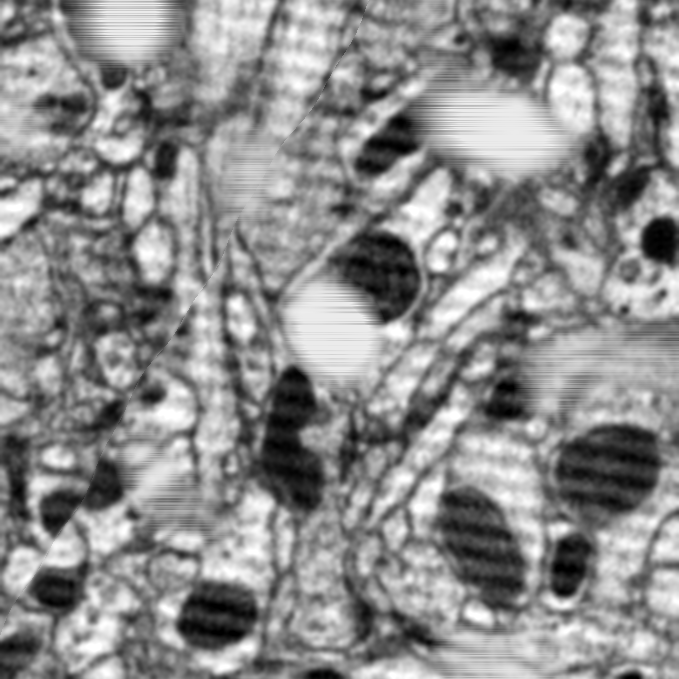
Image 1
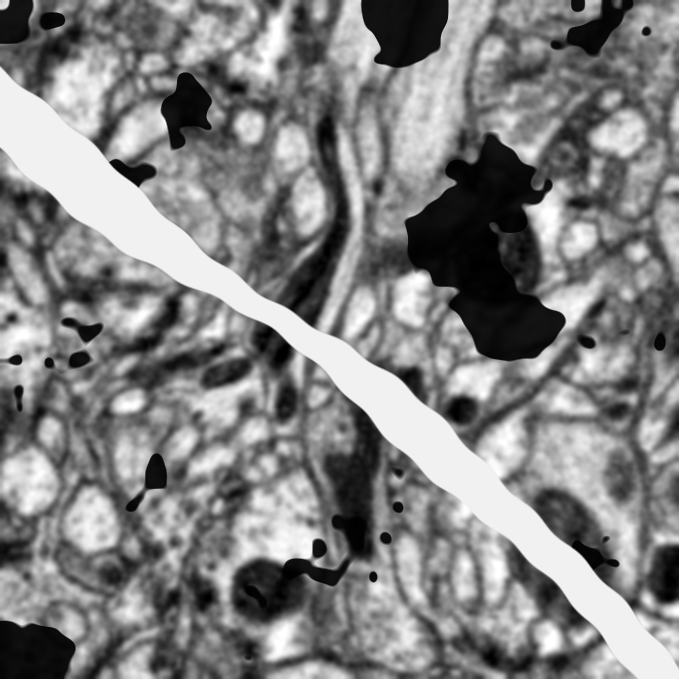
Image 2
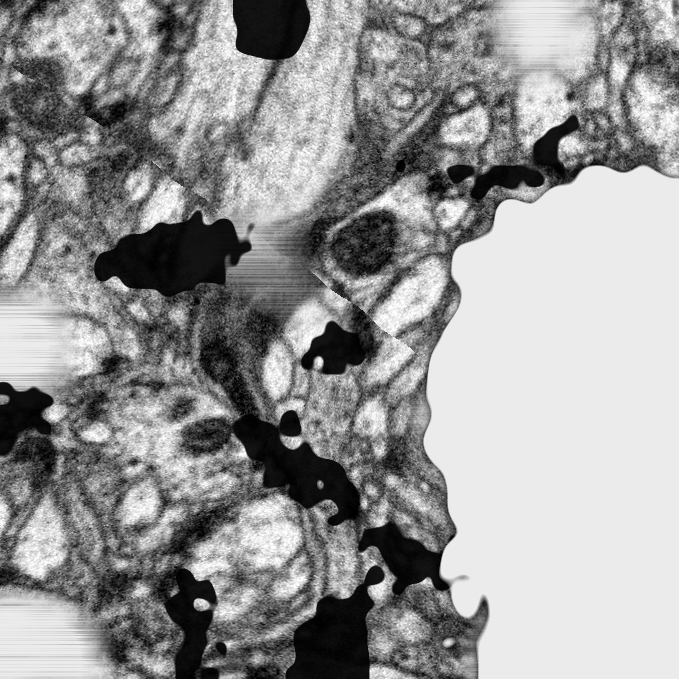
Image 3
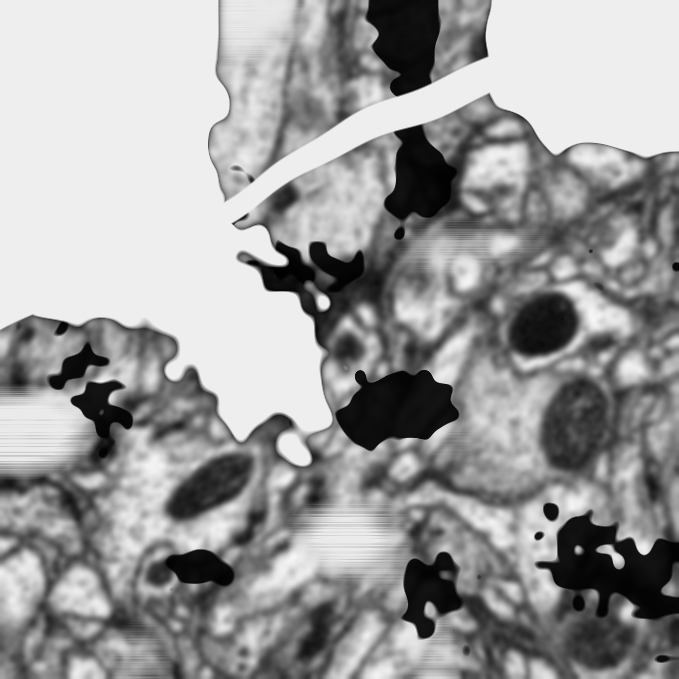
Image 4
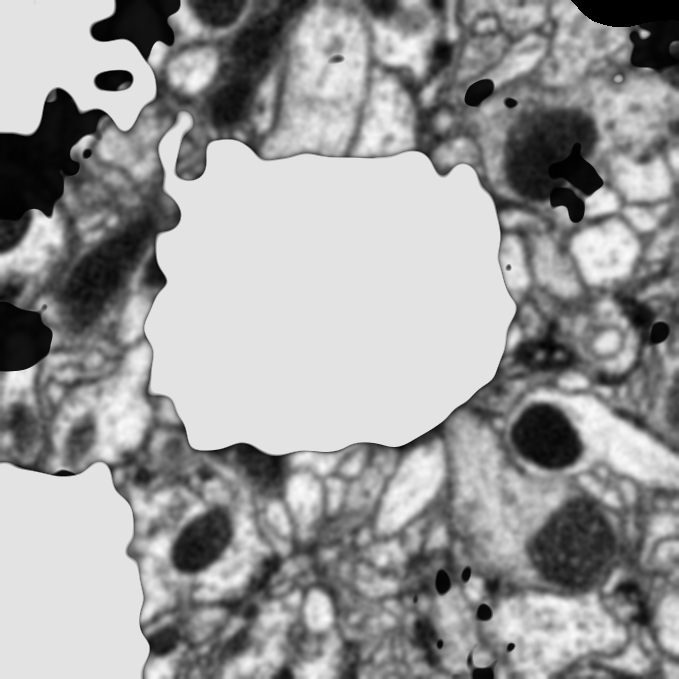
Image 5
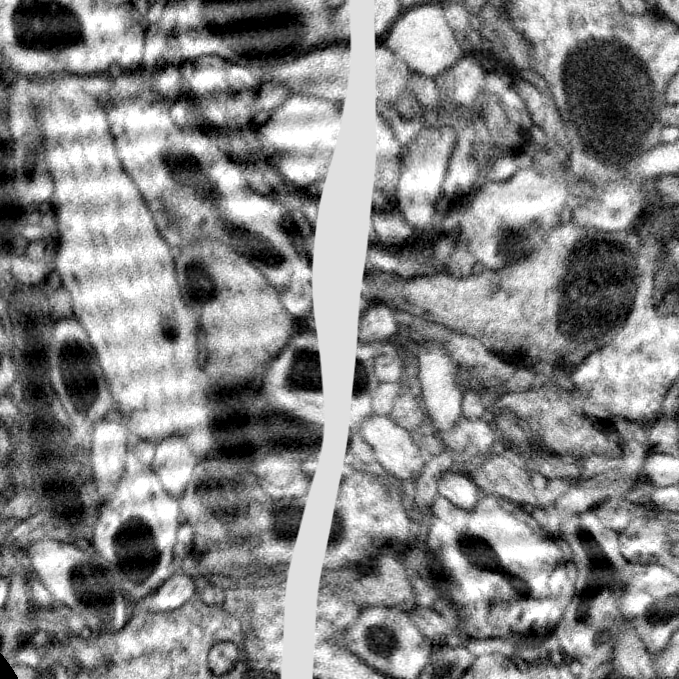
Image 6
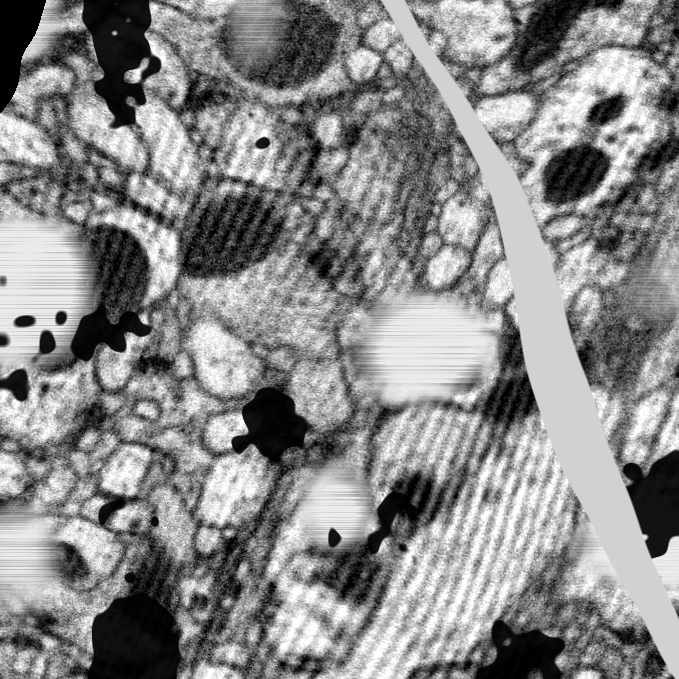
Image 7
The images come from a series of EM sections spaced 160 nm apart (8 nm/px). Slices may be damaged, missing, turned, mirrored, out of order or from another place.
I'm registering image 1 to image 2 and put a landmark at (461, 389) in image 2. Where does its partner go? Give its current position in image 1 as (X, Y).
(377, 404)

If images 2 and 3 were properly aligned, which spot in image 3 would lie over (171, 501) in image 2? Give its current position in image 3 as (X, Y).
(137, 521)

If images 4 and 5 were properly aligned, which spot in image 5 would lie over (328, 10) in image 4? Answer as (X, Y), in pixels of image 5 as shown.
(408, 78)

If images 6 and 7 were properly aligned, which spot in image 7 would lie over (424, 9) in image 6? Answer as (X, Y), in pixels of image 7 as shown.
(98, 486)

